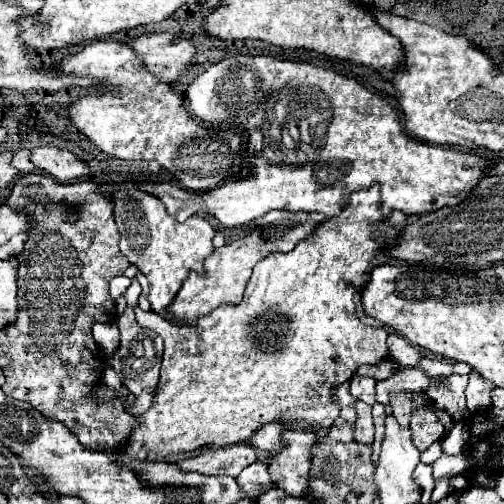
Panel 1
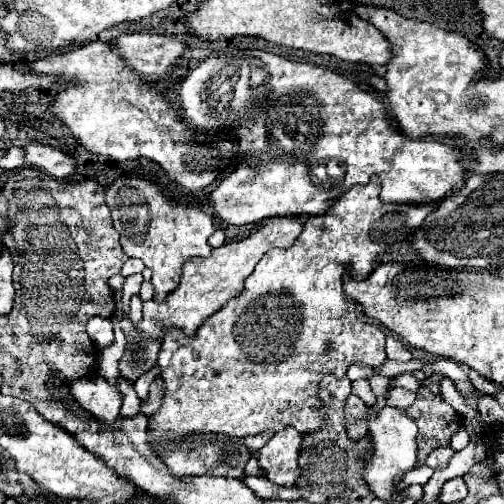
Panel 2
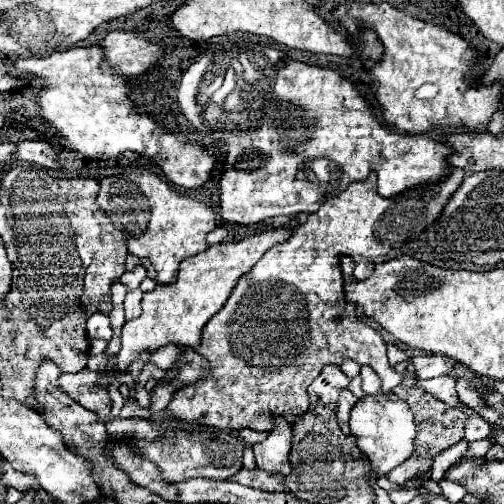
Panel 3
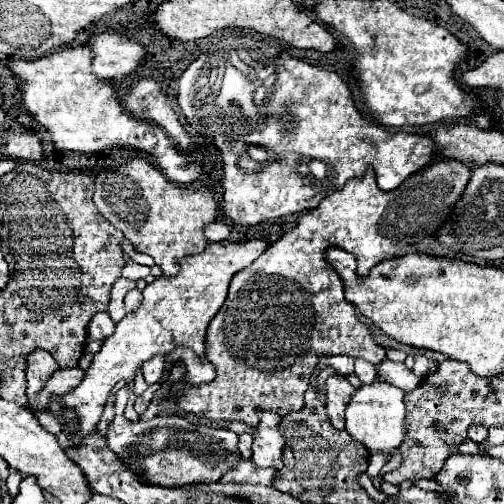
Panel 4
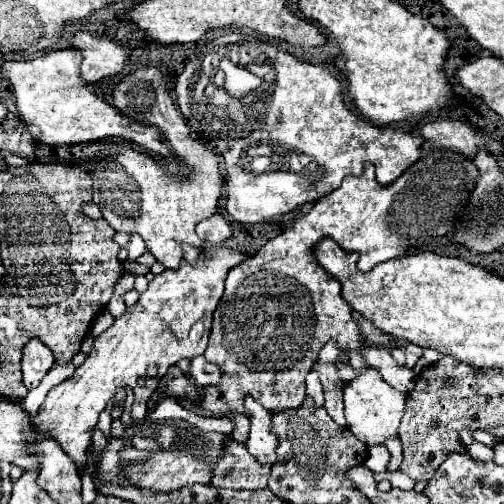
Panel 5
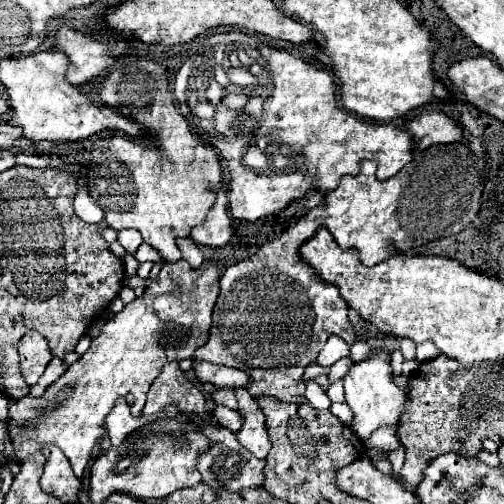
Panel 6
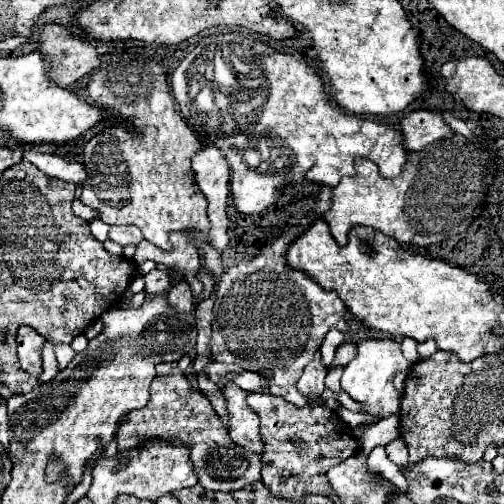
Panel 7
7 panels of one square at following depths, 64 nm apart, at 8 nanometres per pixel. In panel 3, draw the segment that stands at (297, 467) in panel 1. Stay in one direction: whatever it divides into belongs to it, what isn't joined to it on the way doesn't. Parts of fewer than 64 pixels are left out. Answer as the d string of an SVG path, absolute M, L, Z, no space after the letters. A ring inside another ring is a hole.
M276 416L276 428L268 432L268 438L254 446L256 464L260 470L270 474L288 476L292 472L290 462L290 448L292 448L292 426L282 418Z

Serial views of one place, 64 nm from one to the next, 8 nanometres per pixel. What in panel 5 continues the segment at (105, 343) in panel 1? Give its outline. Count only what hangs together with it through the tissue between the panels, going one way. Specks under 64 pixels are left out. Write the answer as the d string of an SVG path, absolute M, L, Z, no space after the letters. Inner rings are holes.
M100 312L98 316L96 316L96 320L94 320L94 324L92 324L92 328L90 328L90 336L92 338L96 338L96 336L100 336L104 330L108 330L110 326L114 324L114 316L110 314L110 312Z

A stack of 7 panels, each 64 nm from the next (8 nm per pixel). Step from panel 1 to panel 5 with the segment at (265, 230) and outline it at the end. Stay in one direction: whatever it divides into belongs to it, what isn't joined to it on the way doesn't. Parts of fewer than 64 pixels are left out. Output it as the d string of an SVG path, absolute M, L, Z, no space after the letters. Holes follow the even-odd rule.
M208 246L200 250L196 264L182 260L178 270L164 270L162 274L154 276L140 300L126 308L126 312L116 318L108 332L94 338L94 348L86 362L76 368L76 376L48 392L42 410L32 416L32 420L36 420L36 430L58 440L62 450L82 468L88 446L92 444L92 432L98 424L98 416L114 398L116 388L134 390L131 417L143 419L148 410L148 400L157 389L159 378L168 372L168 368L182 358L204 354L210 336L212 314L224 294L226 274L236 264L242 264L250 254L254 252L226 246ZM148 364L160 364L156 378L146 376ZM138 378L144 378L148 386L140 388Z

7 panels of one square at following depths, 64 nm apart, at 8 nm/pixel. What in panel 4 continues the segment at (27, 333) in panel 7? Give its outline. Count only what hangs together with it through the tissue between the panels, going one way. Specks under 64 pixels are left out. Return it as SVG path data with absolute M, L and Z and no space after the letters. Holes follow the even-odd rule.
M34 352L28 356L28 398L31 408L38 408L38 392L46 386L48 378L58 370L60 366L48 352Z

